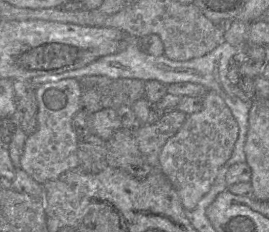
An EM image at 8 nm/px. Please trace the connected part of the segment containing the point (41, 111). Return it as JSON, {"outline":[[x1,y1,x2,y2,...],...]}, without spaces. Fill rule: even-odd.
{"outline":[[76,78,44,83,35,88,37,128,27,136,20,168,39,184,54,180,69,170,79,169,79,139,73,128,73,117,82,110,81,87]]}

